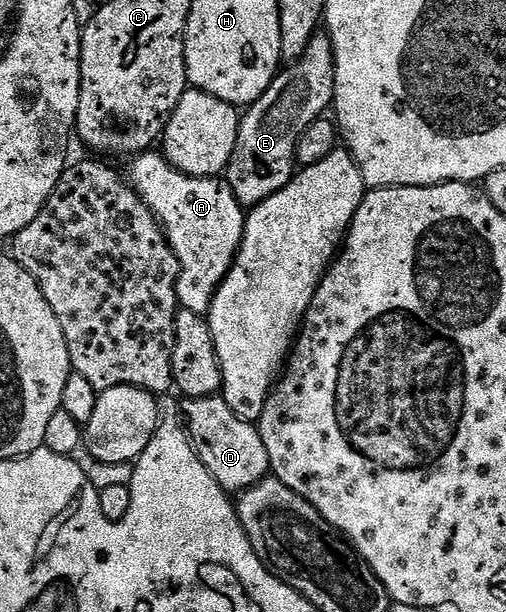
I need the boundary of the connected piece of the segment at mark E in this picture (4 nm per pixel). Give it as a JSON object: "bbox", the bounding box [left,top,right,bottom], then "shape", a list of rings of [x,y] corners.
{"bbox":[225,34,335,206],"shape":[[[317,34],[309,42],[305,54],[294,62],[288,63],[276,75],[275,81],[265,90],[265,94],[256,100],[242,113],[237,134],[237,146],[227,164],[225,179],[230,184],[233,194],[244,206],[260,204],[265,198],[277,194],[296,175],[295,148],[299,144],[301,134],[309,130],[314,120],[320,119],[323,112],[332,107],[335,99],[335,55],[331,38],[326,34]]]}

